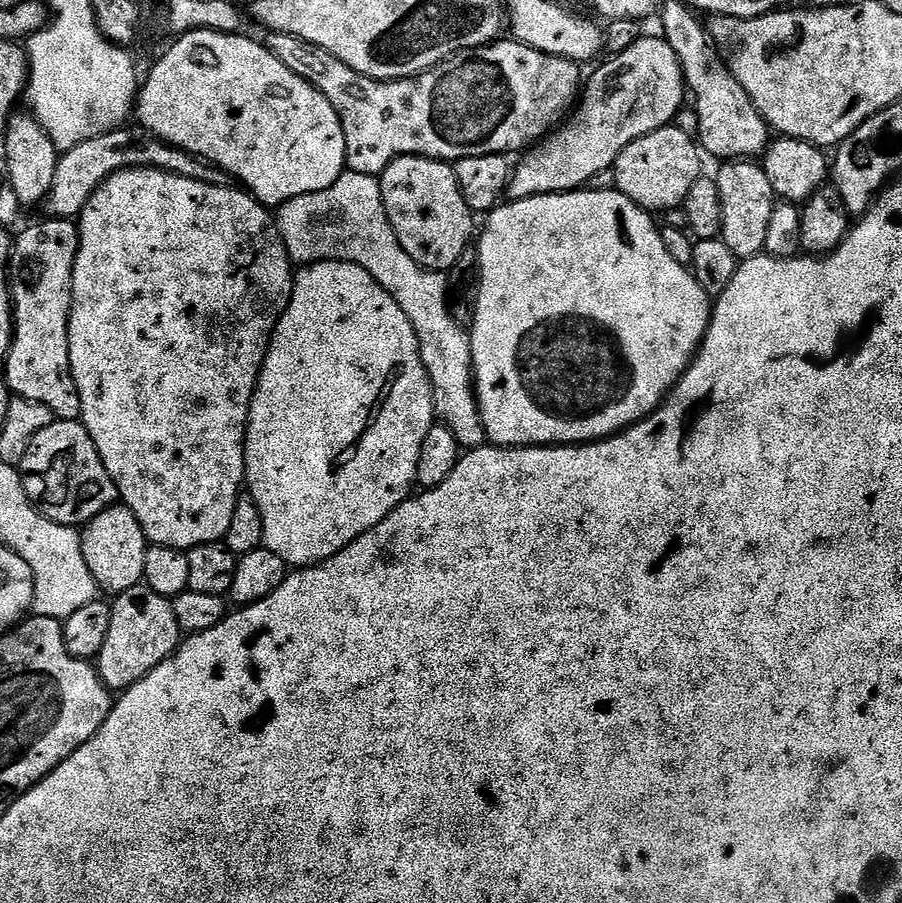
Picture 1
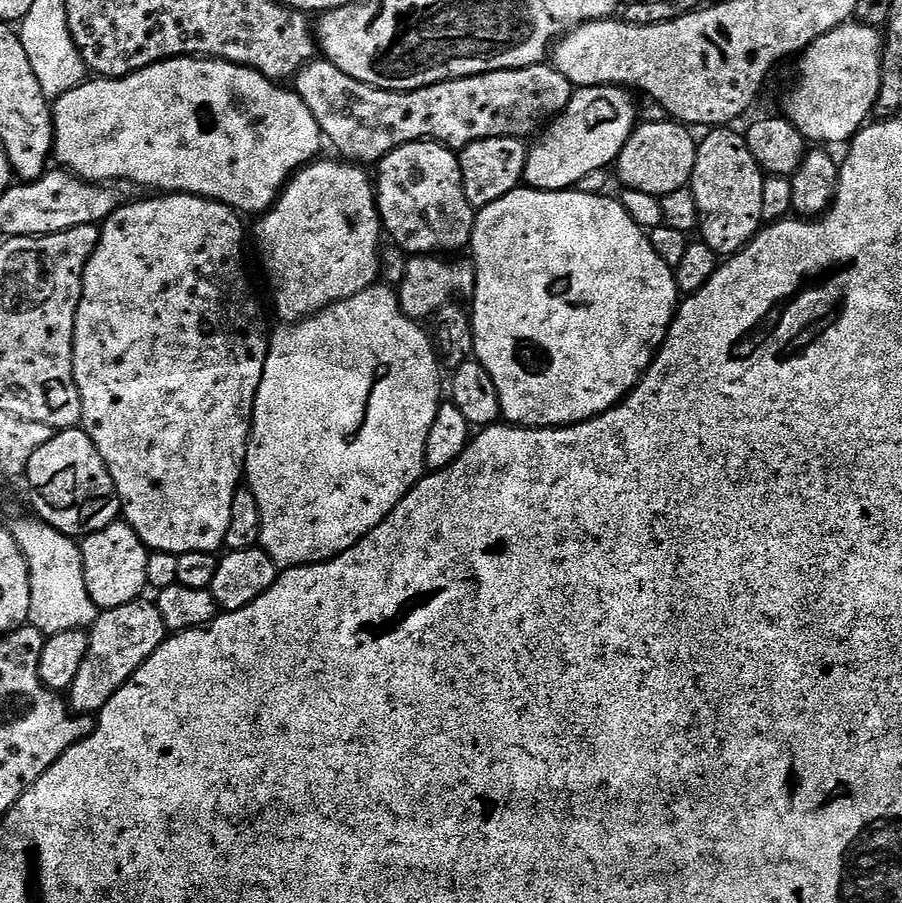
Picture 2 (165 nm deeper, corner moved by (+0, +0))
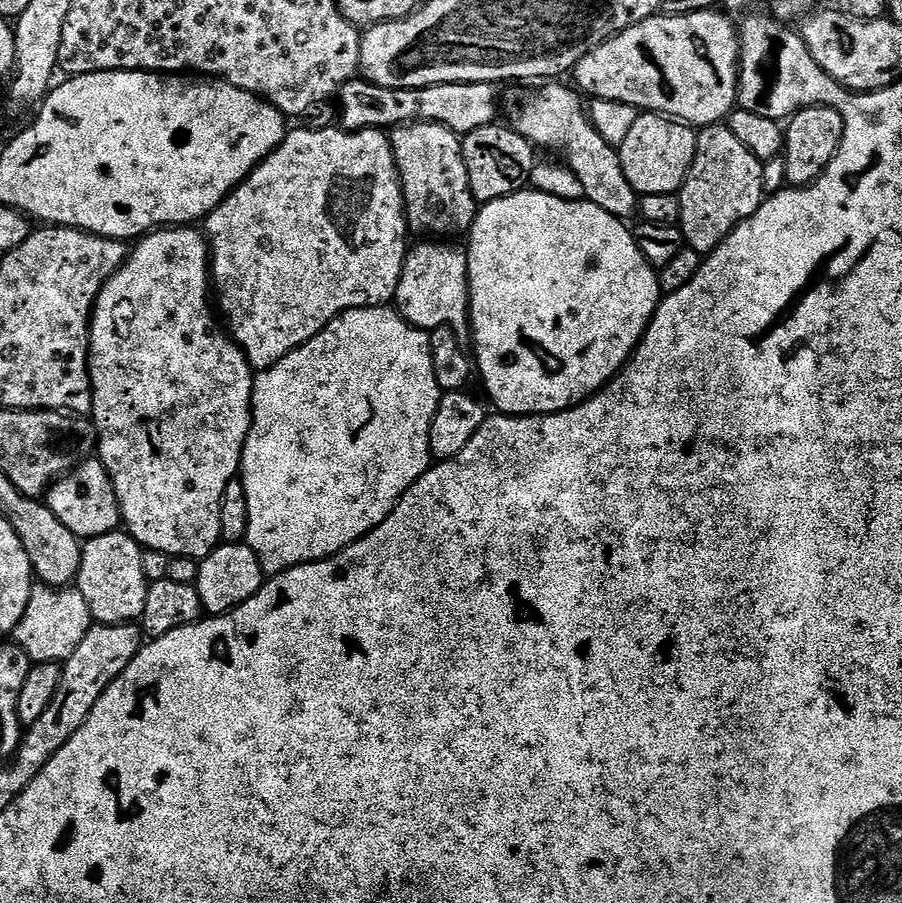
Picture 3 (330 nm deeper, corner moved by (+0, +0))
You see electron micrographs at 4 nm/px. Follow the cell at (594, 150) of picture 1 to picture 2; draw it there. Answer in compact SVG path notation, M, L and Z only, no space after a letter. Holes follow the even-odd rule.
M607 84L597 88L582 88L573 91L570 102L564 111L535 137L528 150L528 161L524 171L523 183L529 188L538 188L542 192L567 192L575 189L594 170L605 170L615 165L622 146L632 137L632 131L638 127L638 108L632 101L633 93L623 86Z

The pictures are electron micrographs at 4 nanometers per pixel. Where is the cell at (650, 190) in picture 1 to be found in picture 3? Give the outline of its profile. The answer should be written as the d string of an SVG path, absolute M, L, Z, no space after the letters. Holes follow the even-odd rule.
M644 112L637 115L630 135L626 137L626 142L618 145L618 151L622 170L637 194L676 194L688 177L696 157L696 132L679 120Z

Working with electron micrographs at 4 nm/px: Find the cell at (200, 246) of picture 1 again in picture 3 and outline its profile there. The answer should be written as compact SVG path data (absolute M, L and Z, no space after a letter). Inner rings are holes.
M164 226L159 230L153 230L147 236L141 236L135 241L134 247L128 253L128 259L125 260L122 267L114 273L108 281L104 283L104 288L98 294L96 305L92 308L92 323L88 333L88 374L92 383L92 415L90 417L96 426L96 443L98 445L98 459L100 459L108 476L112 480L112 485L118 498L120 507L120 519L123 527L129 536L133 536L138 541L140 547L149 552L163 552L165 556L171 558L174 556L191 556L193 560L199 562L208 556L221 543L220 538L220 515L222 514L222 494L226 494L226 486L230 486L232 480L237 479L240 470L240 459L246 446L246 438L250 434L252 425L252 381L254 379L254 369L249 364L246 354L237 346L235 340L222 327L217 313L214 311L214 304L208 301L208 292L210 296L210 253L208 251L208 242L203 231L197 230L192 226Z

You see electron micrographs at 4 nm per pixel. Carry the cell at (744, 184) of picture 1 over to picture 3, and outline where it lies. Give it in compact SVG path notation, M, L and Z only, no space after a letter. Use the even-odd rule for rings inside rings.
M727 123L709 124L696 132L696 157L679 190L682 214L678 225L684 243L694 251L713 252L739 224L764 204L764 164L734 135Z

